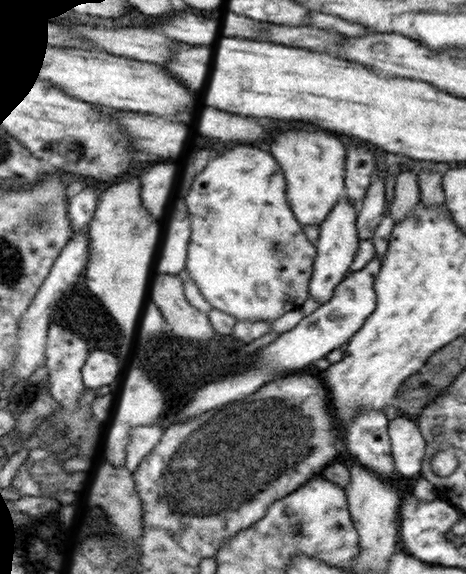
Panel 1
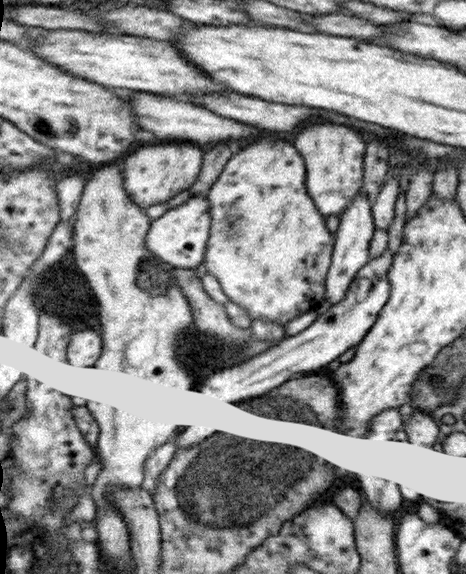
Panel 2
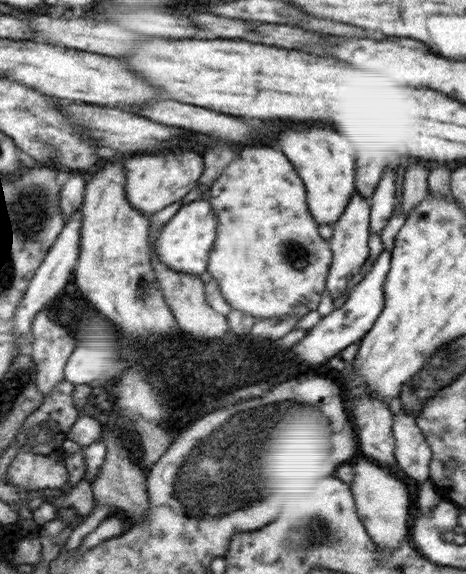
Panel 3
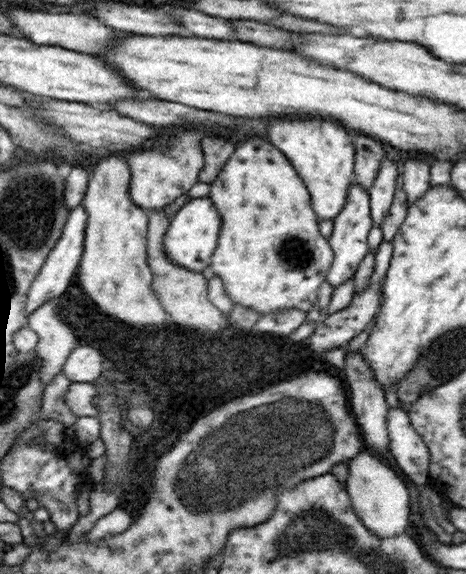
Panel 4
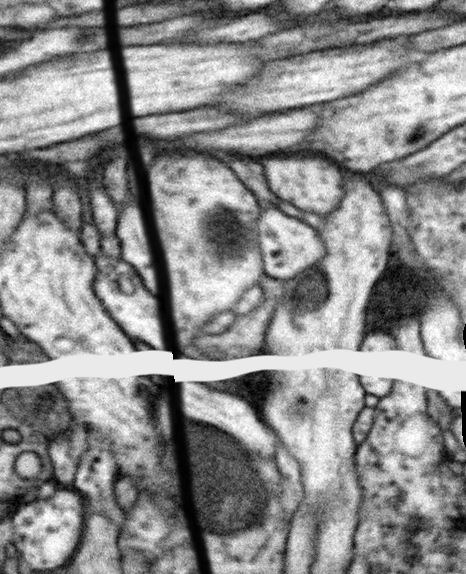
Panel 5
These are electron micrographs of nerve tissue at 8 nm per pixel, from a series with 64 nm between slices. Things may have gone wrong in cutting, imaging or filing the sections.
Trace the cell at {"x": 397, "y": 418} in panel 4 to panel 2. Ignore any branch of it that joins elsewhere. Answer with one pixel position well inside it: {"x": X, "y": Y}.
{"x": 422, "y": 431}

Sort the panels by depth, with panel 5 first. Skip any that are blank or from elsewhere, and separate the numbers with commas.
5, 2, 1, 3, 4

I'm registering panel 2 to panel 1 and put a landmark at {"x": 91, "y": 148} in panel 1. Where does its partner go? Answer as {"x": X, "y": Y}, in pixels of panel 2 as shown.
{"x": 80, "y": 126}

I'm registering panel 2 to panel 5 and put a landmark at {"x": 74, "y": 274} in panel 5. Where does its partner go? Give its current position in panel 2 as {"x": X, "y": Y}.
{"x": 409, "y": 275}

